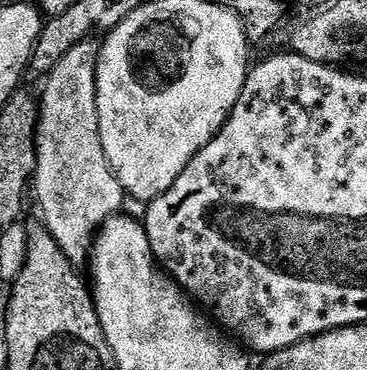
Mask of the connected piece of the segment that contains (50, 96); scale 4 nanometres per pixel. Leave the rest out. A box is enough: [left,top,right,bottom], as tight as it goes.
[32,36,126,272]

